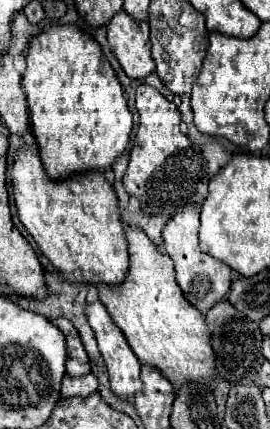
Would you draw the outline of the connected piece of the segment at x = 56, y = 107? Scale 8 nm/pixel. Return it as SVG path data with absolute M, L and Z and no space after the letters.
M74 25L46 27L30 41L26 65L22 89L38 153L50 179L60 181L82 171L110 169L128 147L132 113L100 45Z

